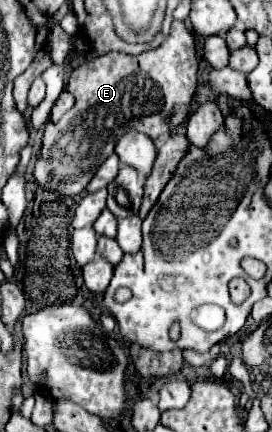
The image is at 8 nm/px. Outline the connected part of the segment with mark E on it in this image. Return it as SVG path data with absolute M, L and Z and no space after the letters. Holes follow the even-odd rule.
M172 21L170 35L156 49L148 49L140 55L112 51L74 67L66 89L76 97L76 103L60 121L46 123L40 157L34 165L34 183L60 197L80 195L126 131L142 131L152 141L168 135L182 125L192 111L198 85L196 71L194 39L184 21ZM170 111L174 111L174 115L170 123L164 123Z

